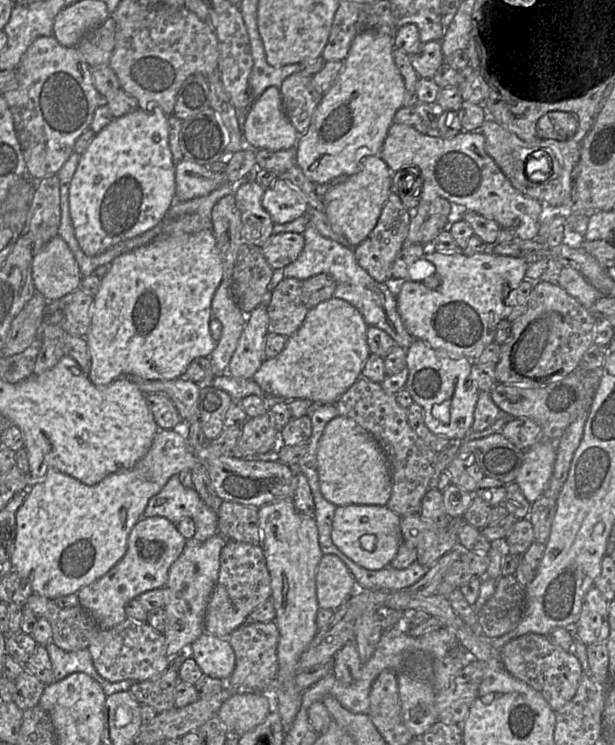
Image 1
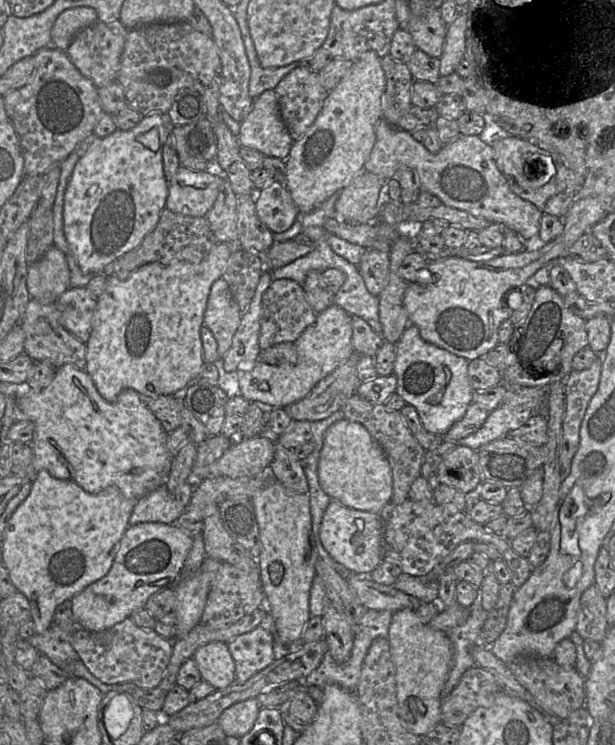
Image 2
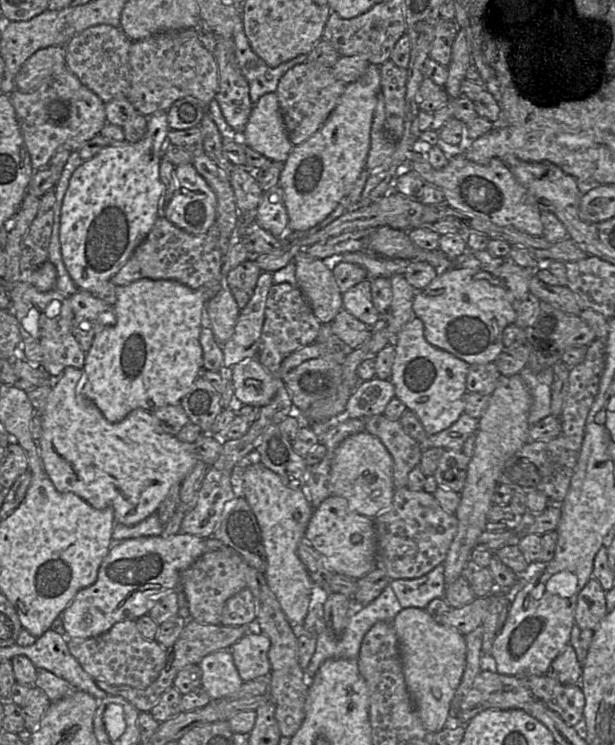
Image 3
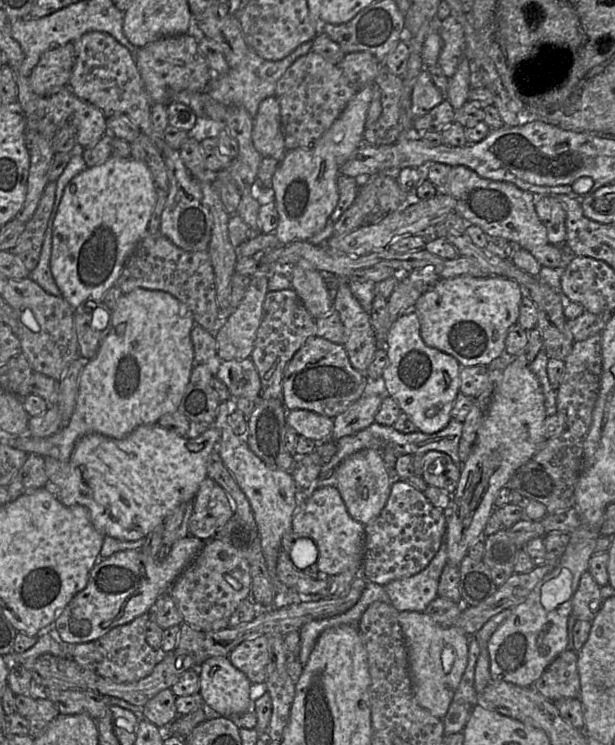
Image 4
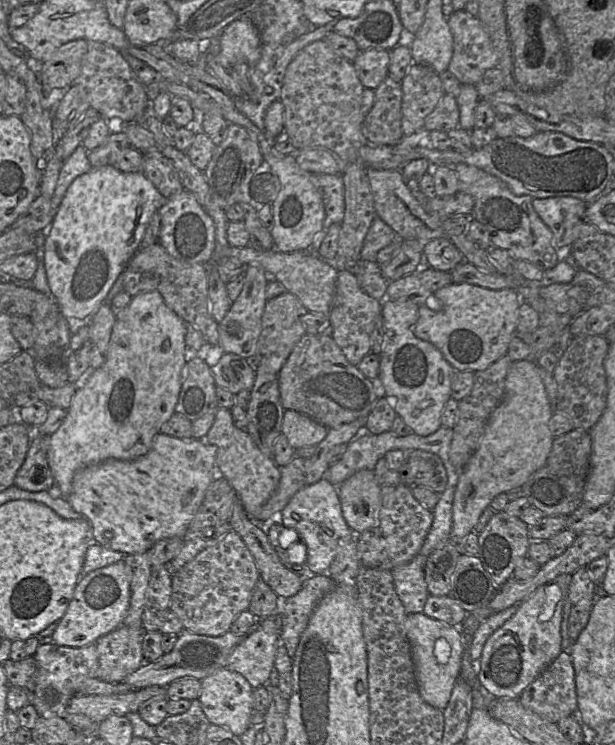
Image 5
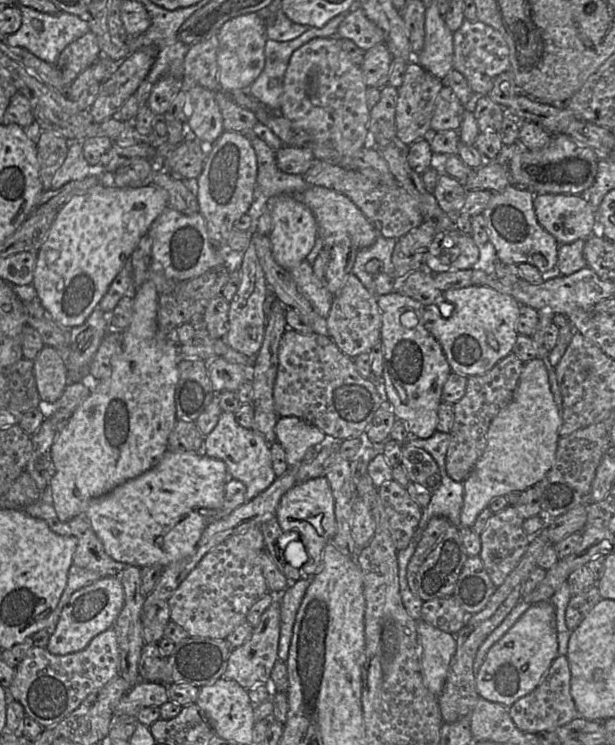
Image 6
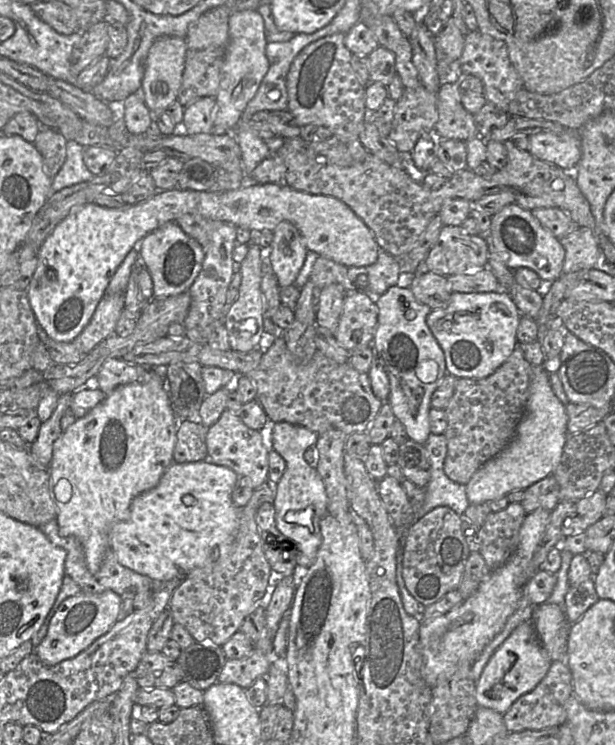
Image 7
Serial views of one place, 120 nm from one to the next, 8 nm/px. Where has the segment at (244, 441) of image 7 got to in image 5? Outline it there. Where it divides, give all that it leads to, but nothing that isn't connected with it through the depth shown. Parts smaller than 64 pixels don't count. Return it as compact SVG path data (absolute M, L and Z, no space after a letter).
M218 409L214 423L207 433L207 443L218 448L217 473L233 487L249 518L259 521L259 510L279 484L281 468L275 464L272 457L260 451L247 430L240 430L234 425L230 409Z

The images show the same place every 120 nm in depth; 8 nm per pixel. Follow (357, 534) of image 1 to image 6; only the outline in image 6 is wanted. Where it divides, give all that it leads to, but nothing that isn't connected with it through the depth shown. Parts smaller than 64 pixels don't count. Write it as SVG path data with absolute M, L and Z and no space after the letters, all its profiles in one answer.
M326 477L310 479L289 489L281 498L275 513L283 533L297 532L303 543L307 560L299 568L302 575L315 576L323 569L325 546L336 533L335 502Z

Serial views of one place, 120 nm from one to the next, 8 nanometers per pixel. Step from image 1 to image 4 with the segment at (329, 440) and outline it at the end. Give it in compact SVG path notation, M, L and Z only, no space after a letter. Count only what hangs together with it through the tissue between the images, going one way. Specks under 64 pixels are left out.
M362 449L341 462L337 470L336 488L350 516L367 525L380 515L390 497L392 483L396 480L390 478L381 453L374 449Z

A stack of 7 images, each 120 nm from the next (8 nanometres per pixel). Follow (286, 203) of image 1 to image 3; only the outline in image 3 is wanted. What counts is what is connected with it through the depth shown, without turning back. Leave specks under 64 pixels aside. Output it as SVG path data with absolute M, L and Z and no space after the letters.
M278 184L263 192L261 202L255 210L256 221L273 236L279 237L289 220L284 204L284 191Z

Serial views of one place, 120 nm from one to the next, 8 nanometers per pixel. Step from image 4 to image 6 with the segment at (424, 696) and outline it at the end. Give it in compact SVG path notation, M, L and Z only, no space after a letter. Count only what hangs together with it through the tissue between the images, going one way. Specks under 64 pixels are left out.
M424 621L417 622L421 674L427 689L438 697L456 651L456 635L445 633Z

